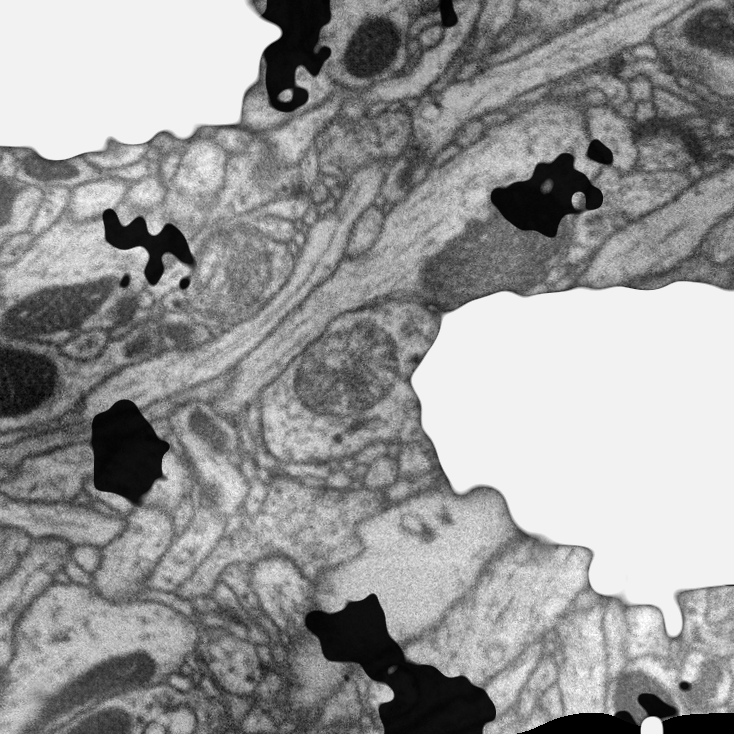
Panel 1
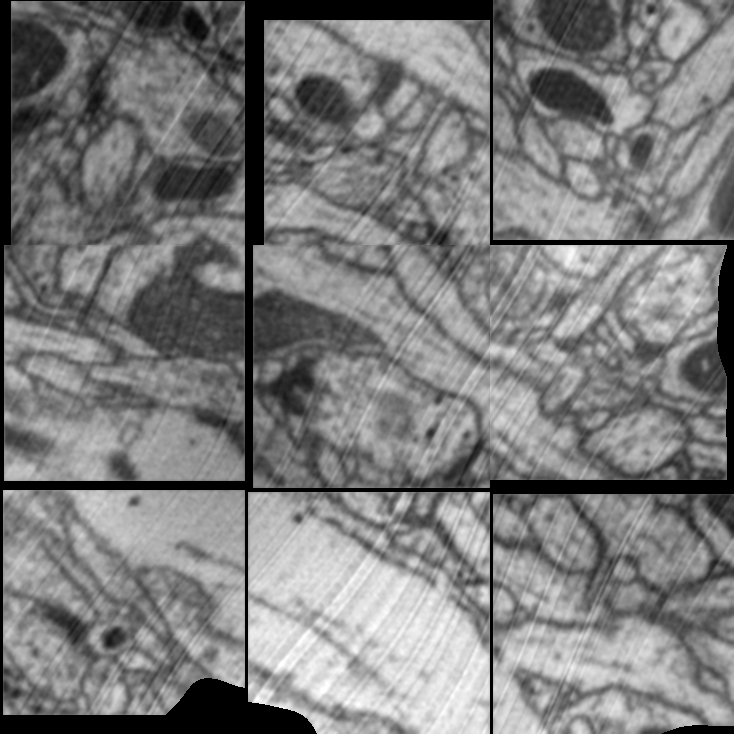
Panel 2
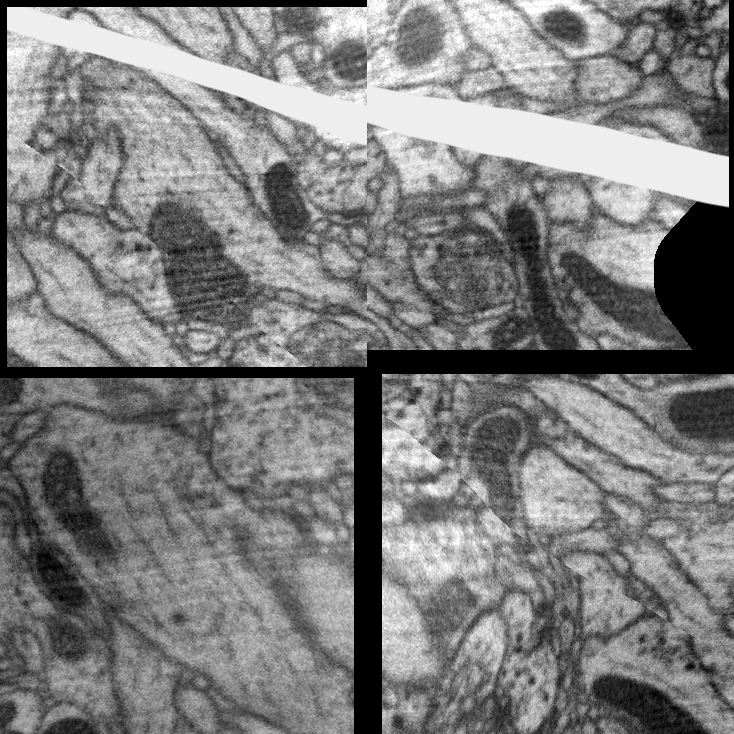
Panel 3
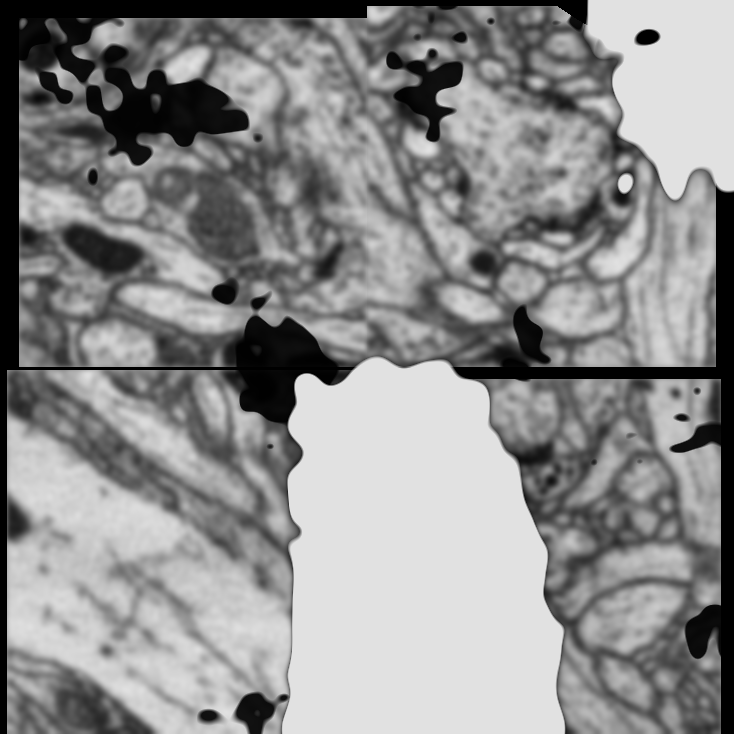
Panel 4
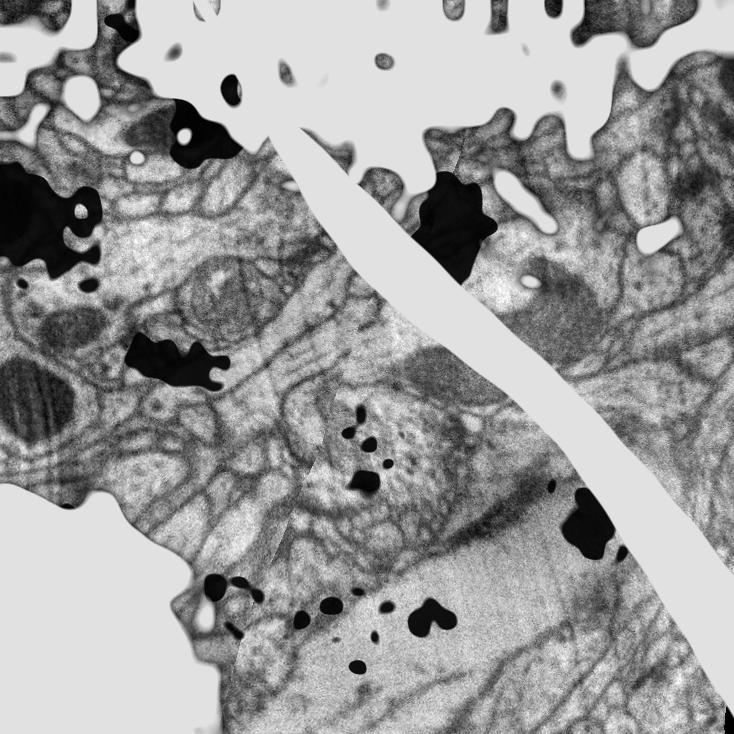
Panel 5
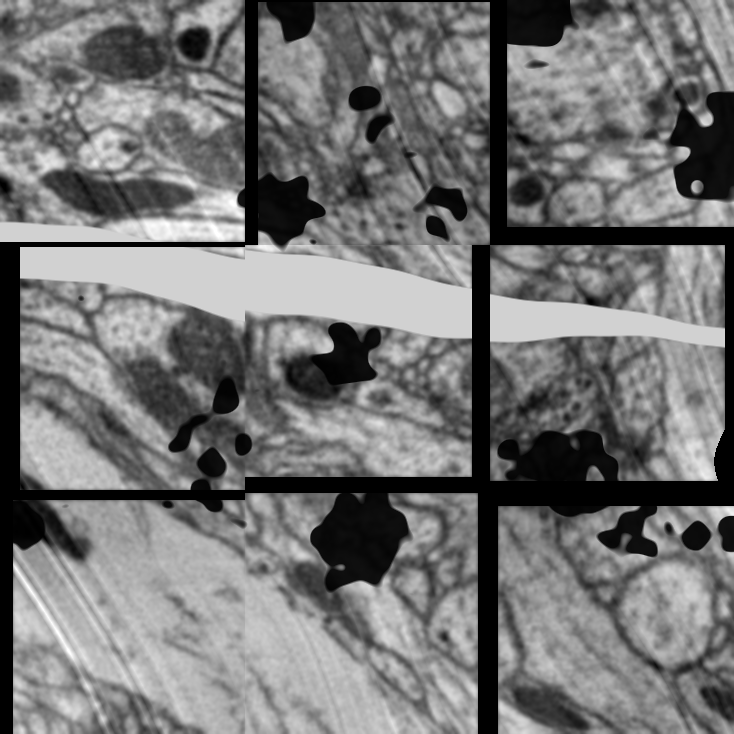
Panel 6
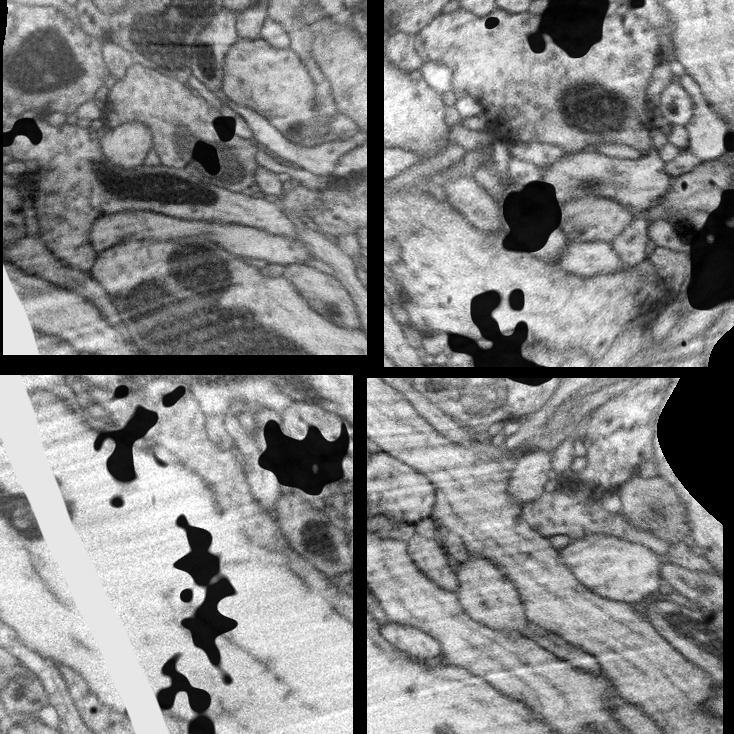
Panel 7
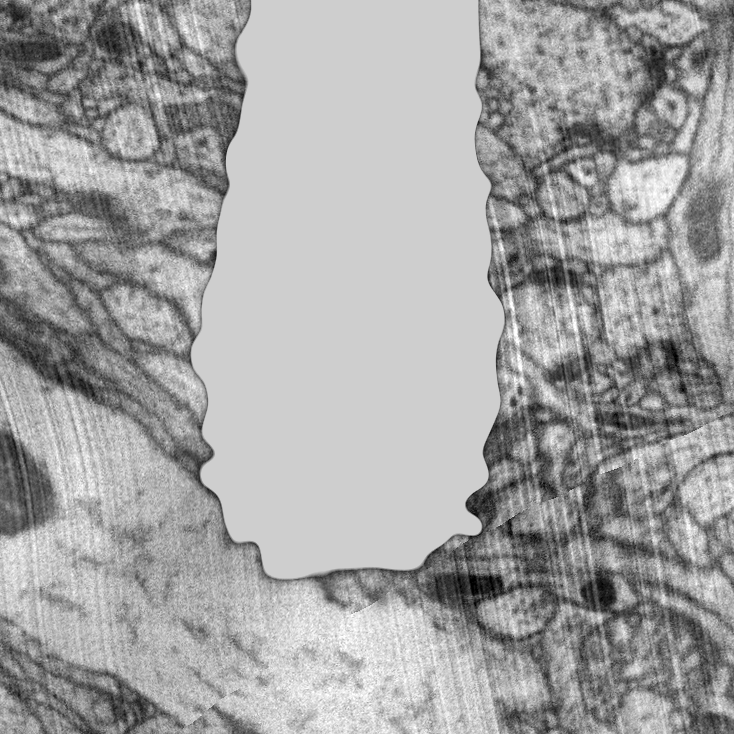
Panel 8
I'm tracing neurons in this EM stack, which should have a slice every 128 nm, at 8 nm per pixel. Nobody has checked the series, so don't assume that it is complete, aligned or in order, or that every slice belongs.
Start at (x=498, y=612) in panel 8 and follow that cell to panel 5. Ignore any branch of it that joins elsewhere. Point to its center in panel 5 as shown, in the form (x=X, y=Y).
(x=261, y=655)

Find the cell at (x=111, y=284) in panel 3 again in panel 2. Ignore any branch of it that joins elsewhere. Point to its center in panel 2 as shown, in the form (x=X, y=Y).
(x=82, y=266)

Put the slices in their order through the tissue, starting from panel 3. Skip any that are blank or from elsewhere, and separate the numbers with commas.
3, 1, 5, 2, 7, 6, 4, 8

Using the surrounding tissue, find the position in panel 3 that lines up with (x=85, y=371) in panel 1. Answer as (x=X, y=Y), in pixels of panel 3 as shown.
(x=634, y=402)

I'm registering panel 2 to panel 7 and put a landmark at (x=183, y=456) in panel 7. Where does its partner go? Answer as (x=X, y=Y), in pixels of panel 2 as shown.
(x=237, y=415)

